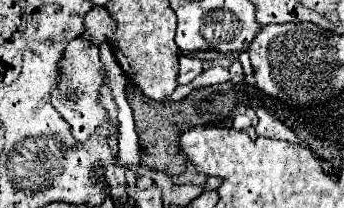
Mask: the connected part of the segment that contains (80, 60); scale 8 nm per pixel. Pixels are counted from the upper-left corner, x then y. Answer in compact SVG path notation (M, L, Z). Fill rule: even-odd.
M79 37L69 41L65 51L63 51L63 57L61 57L59 83L51 91L51 103L57 109L57 113L69 123L71 135L77 141L85 141L99 125L109 121L105 109L97 101L97 93L99 93L99 87L103 85L103 77L105 75L103 75L103 69L101 69L97 45L93 45L89 41L83 41Z

